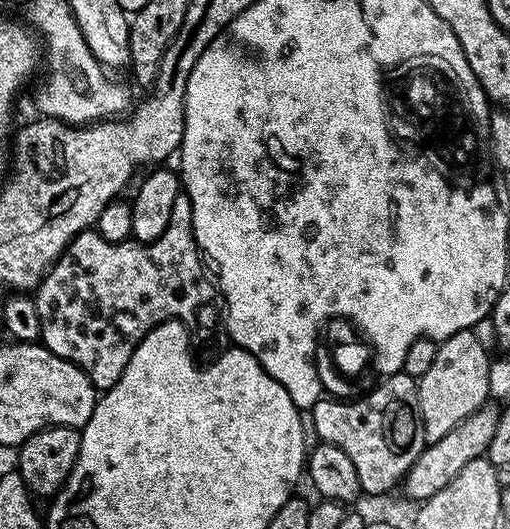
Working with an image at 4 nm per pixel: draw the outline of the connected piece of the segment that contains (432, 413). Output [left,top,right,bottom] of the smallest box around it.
[417,329,492,445]

